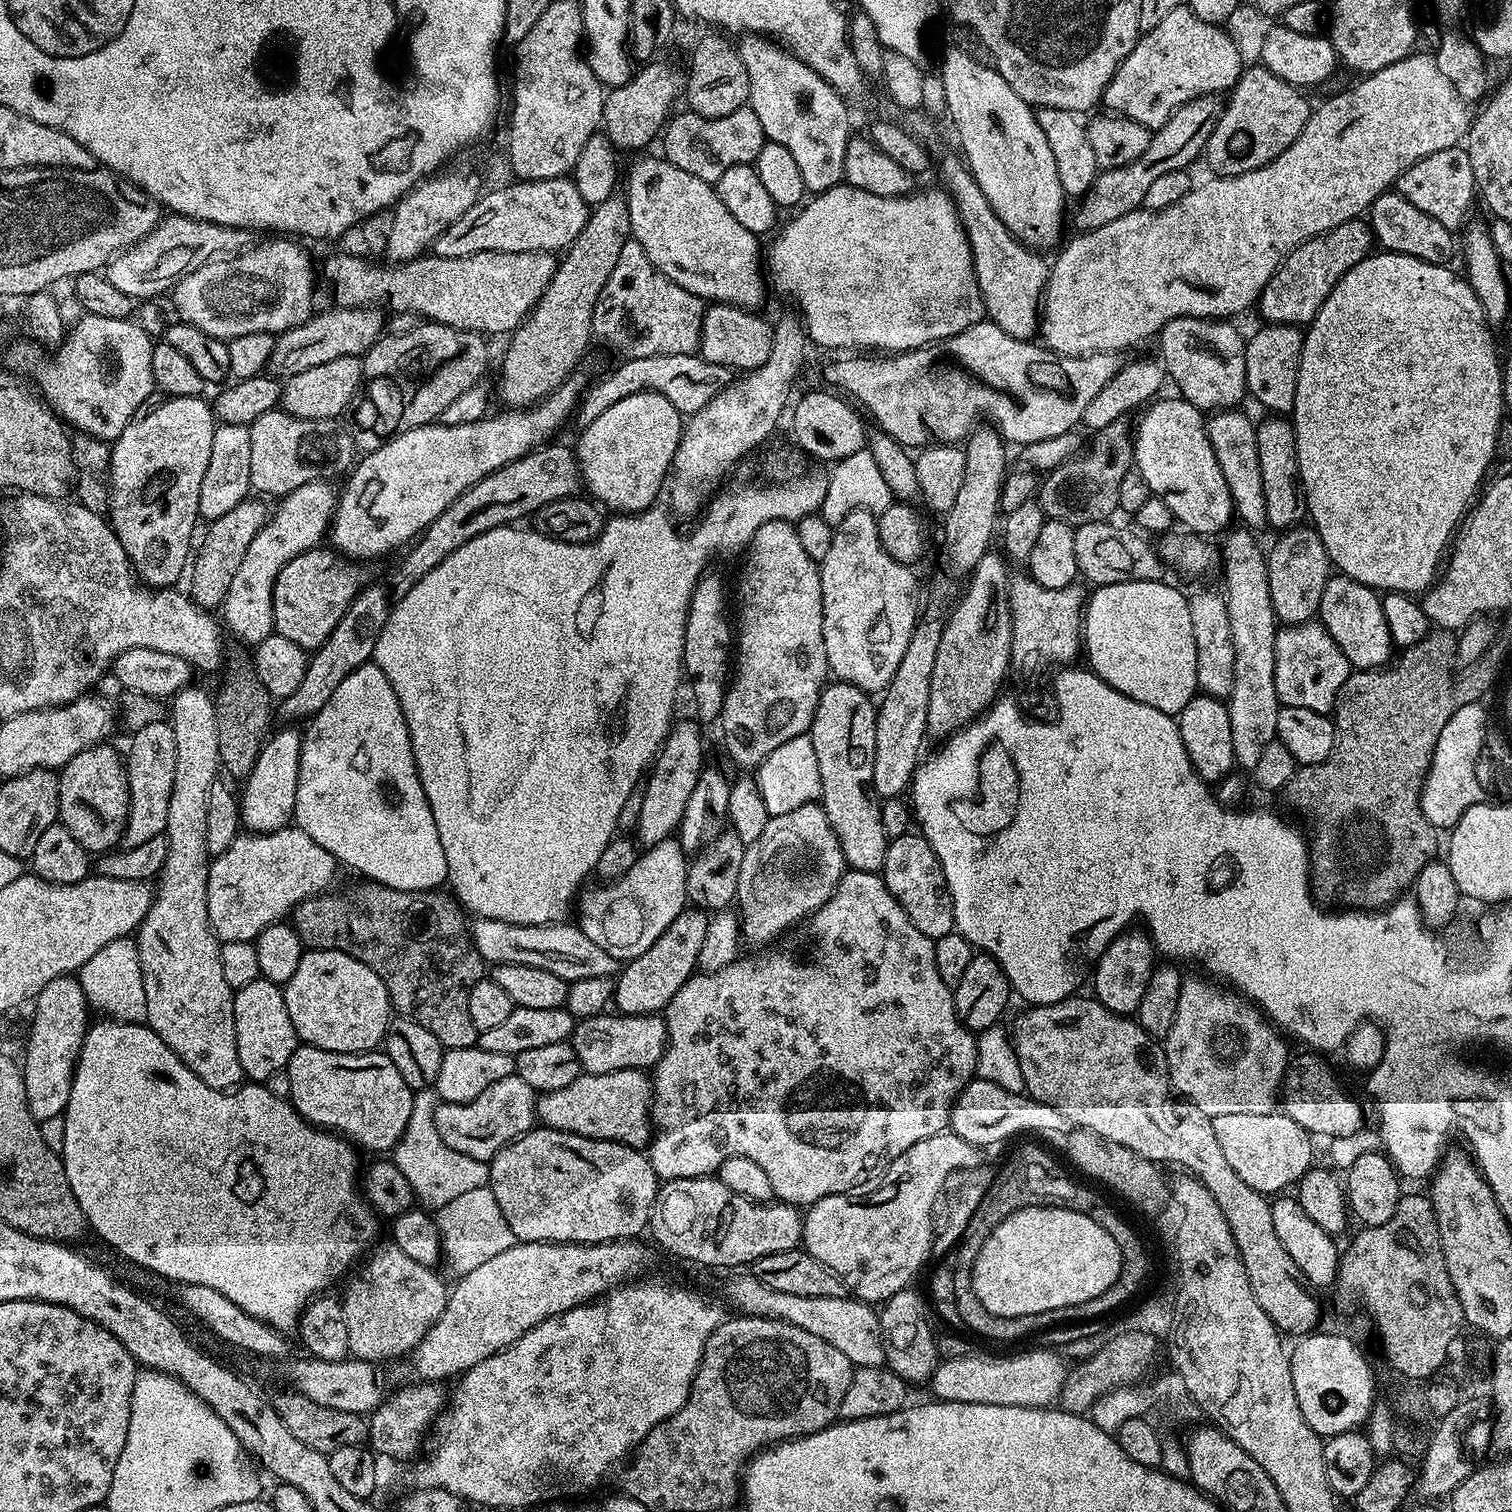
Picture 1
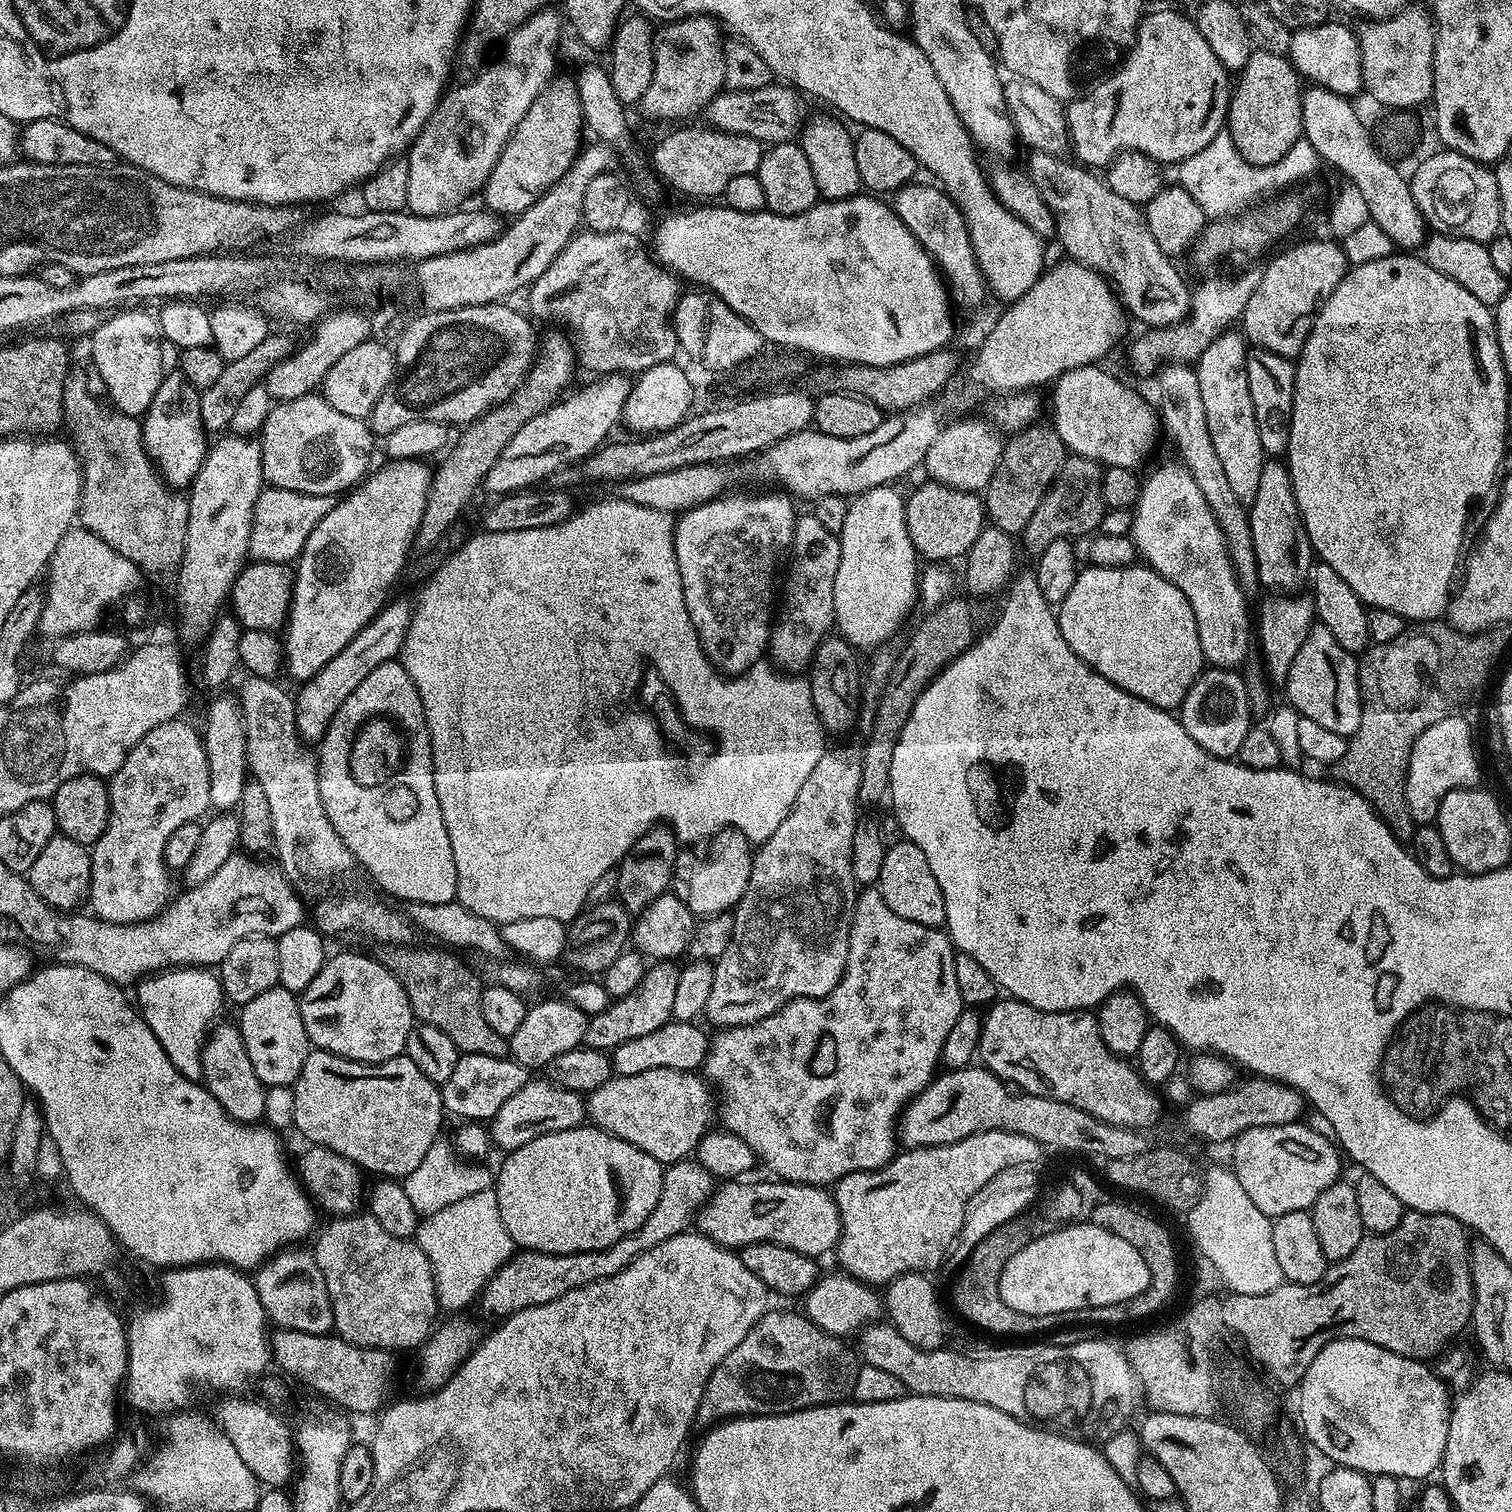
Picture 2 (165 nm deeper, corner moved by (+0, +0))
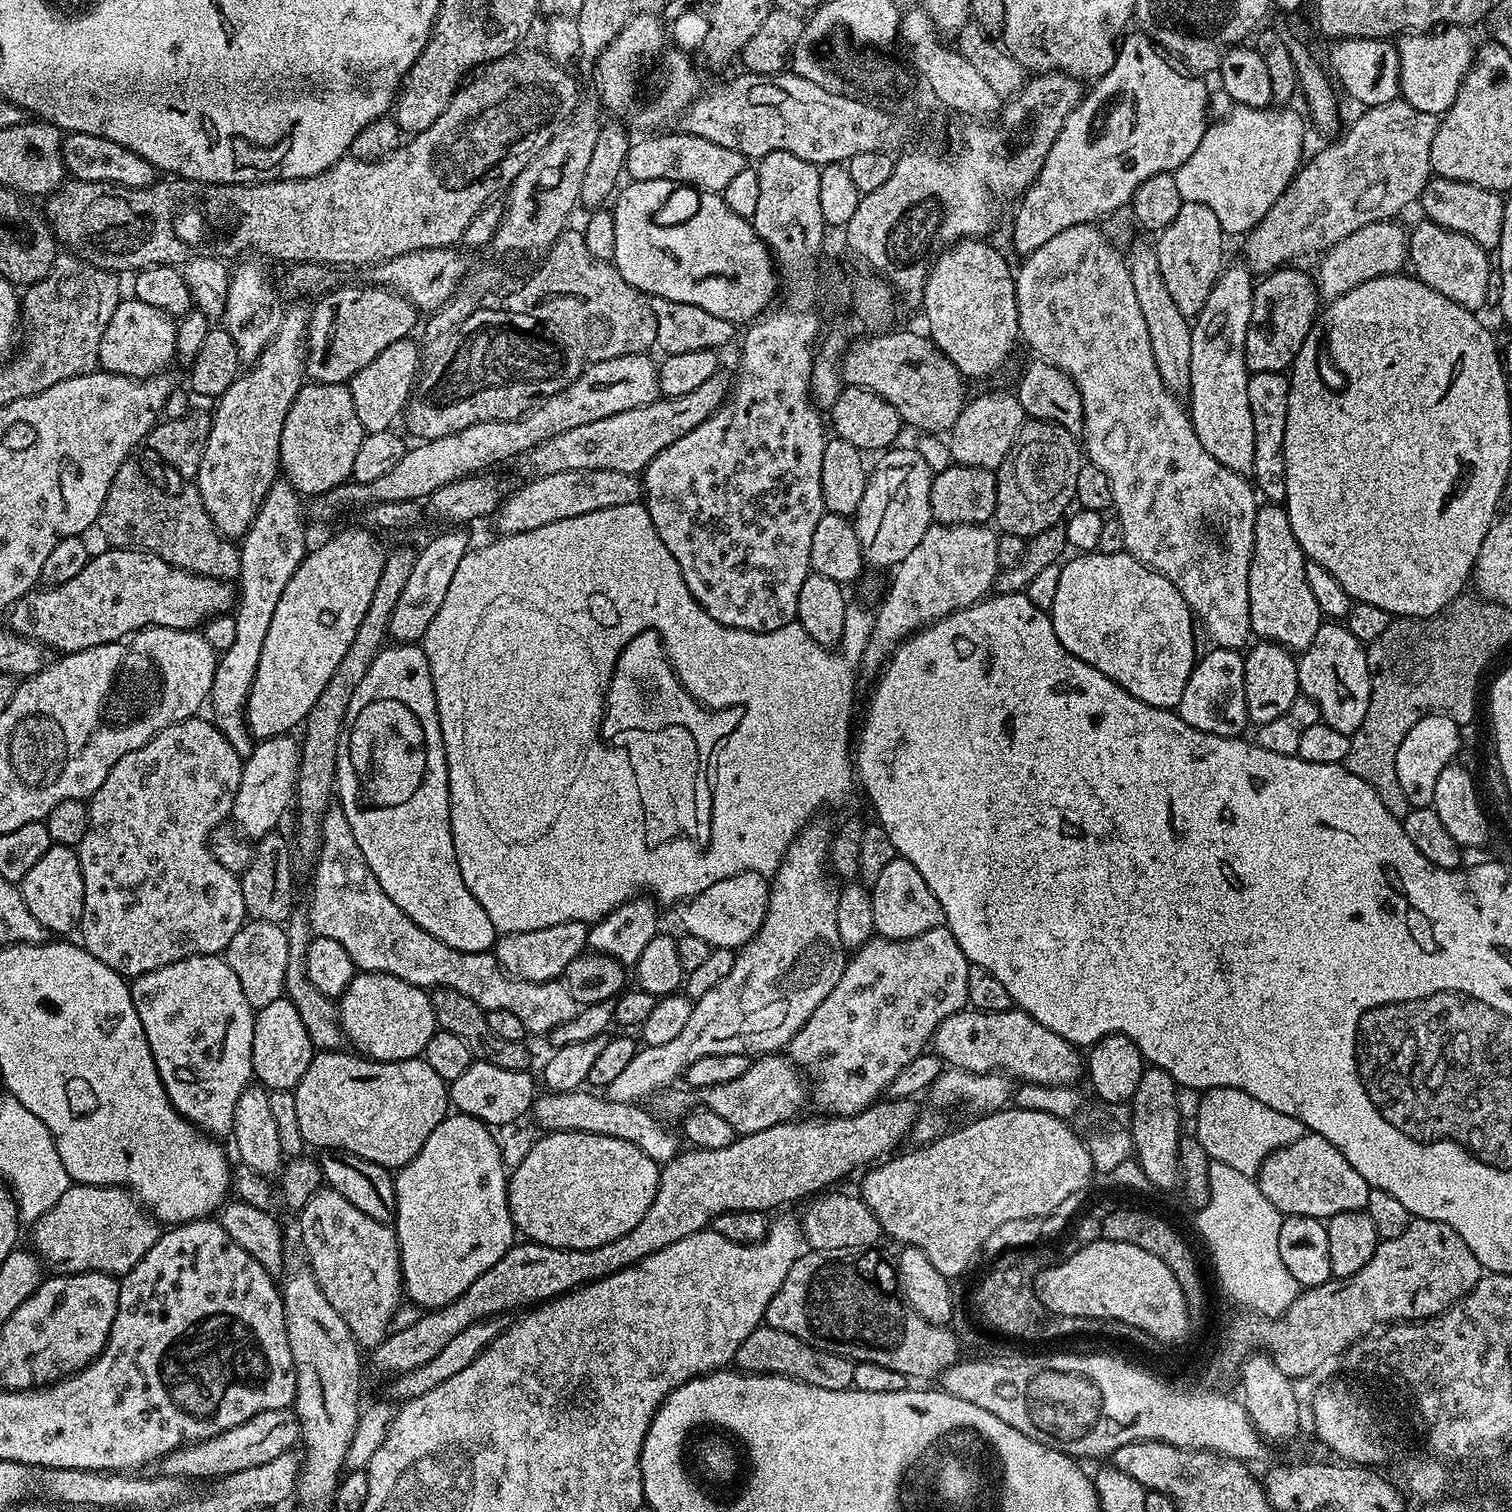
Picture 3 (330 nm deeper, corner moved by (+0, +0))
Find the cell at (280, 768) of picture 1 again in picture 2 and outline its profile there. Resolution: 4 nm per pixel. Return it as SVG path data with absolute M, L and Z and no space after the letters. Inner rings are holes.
M389 599L379 614L369 624L362 626L362 630L358 630L358 634L350 638L350 642L346 642L346 646L342 646L342 650L338 650L338 654L334 654L334 658L330 658L330 662L326 662L326 666L322 666L318 674L314 674L314 678L299 685L300 693L297 691L294 696L296 733L305 745L319 745L342 702L346 702L346 698L350 698L350 694L358 690L362 678L366 678L370 670L378 670L378 666L382 666L387 660L396 660L399 657L413 611L414 604L411 599Z

